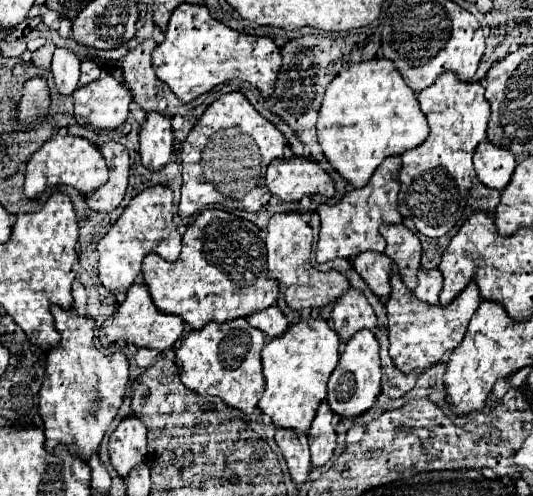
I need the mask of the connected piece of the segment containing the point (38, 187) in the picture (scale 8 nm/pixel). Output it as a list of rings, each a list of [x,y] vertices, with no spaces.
[[[53,134],[27,162],[25,166],[25,194],[29,198],[37,198],[45,190],[45,186],[53,184],[69,184],[77,188],[83,194],[93,192],[101,182],[107,178],[107,164],[101,154],[101,150],[91,144],[87,138],[81,136],[71,136],[71,134]]]

